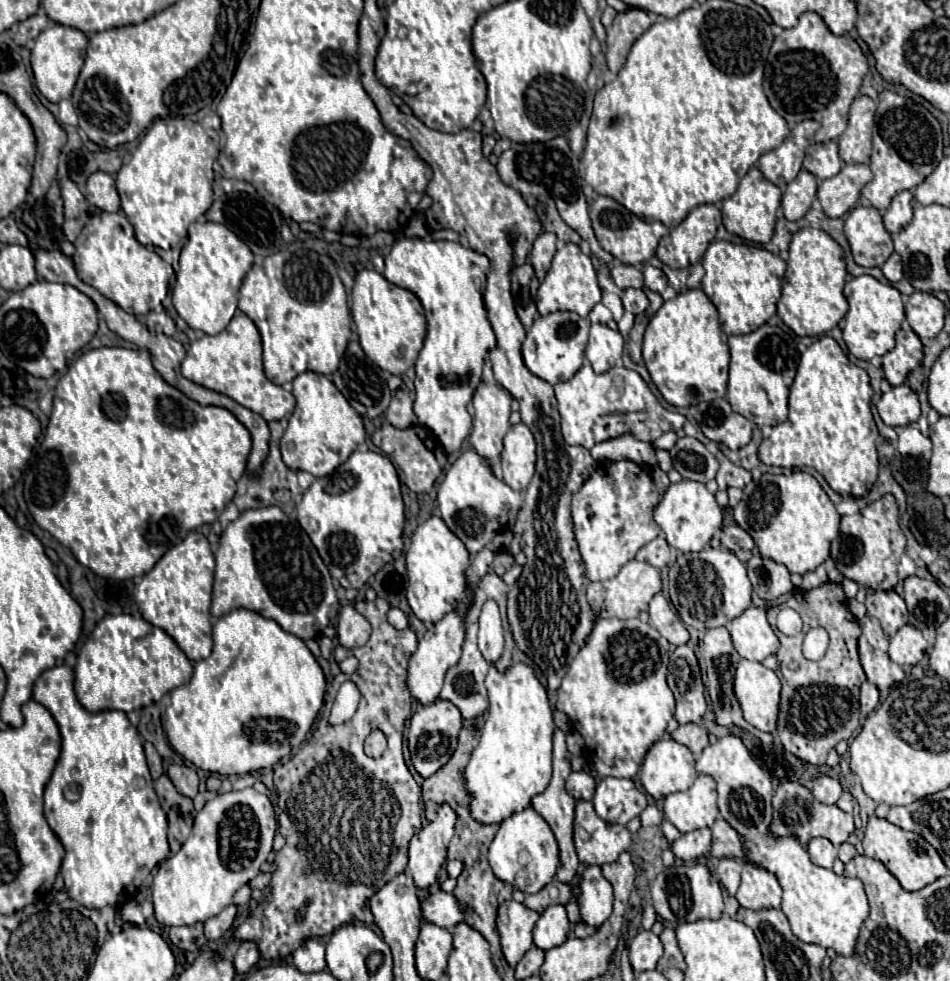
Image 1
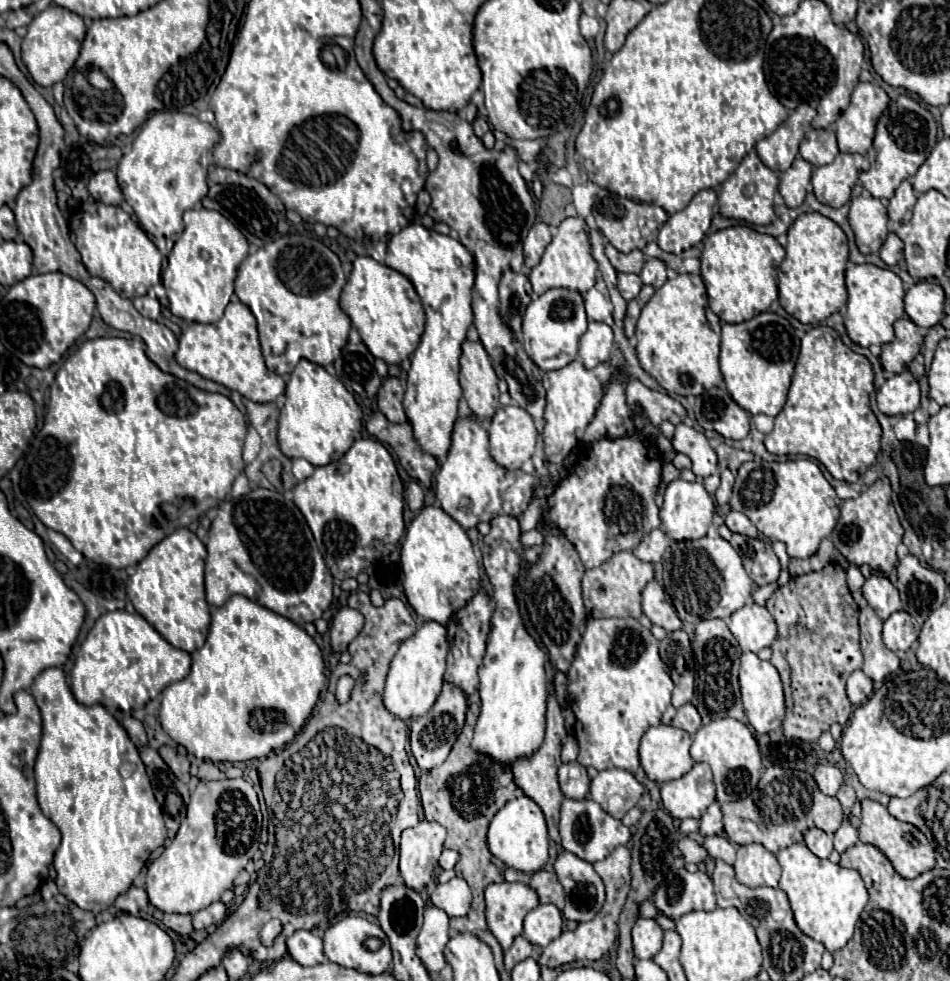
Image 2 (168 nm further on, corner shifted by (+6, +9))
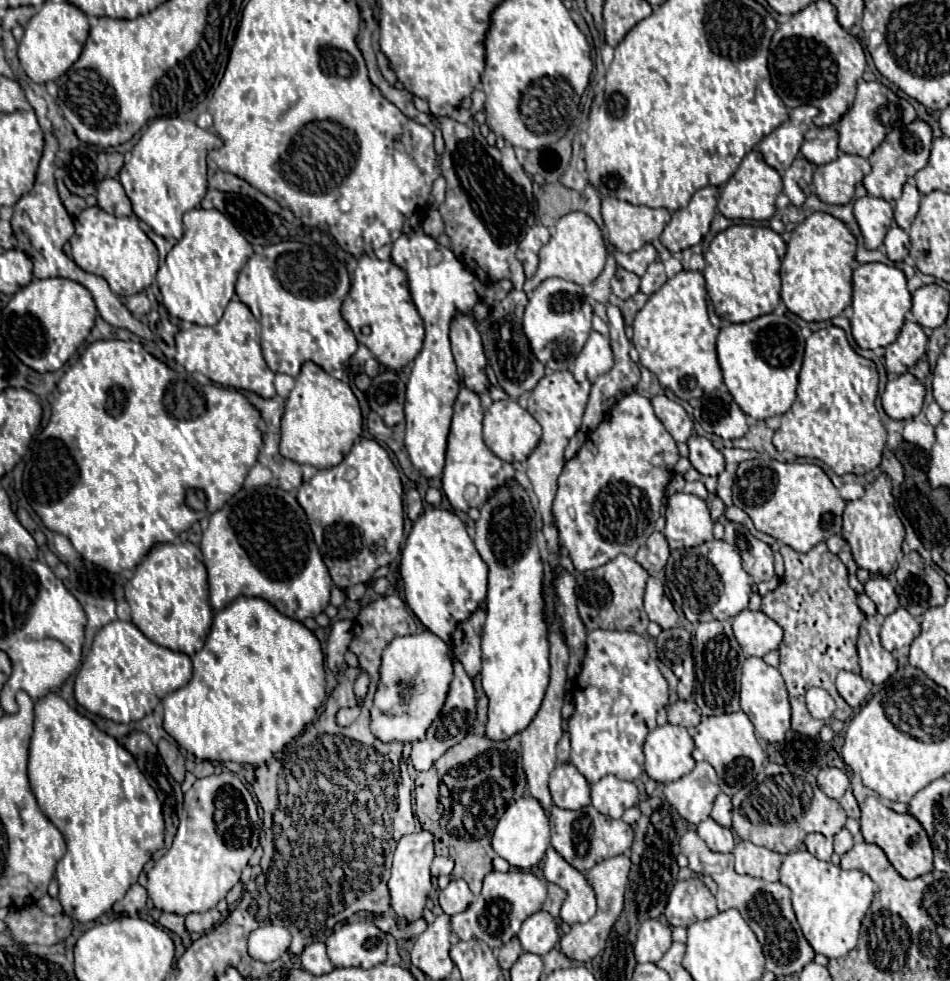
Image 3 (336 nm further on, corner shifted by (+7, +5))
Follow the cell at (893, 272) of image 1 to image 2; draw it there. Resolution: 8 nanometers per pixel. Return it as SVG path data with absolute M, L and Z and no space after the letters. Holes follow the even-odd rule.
M890 232L890 236L886 238L886 242L880 248L880 258L888 264L888 266L896 266L898 262L902 262L902 240Z

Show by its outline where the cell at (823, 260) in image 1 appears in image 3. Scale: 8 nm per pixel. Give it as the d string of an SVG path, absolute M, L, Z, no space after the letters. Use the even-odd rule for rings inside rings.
M813 212L791 234L787 254L781 264L781 300L807 322L821 322L839 316L851 304L851 274L857 240L839 218L825 212Z

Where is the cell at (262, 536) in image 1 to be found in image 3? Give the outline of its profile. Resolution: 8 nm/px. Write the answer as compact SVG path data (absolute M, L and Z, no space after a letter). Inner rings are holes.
M271 486L239 490L221 510L211 514L199 548L209 572L209 598L215 610L221 610L231 600L245 594L265 598L275 604L279 612L301 622L305 618L315 618L329 604L331 576L313 540L307 516L291 492Z

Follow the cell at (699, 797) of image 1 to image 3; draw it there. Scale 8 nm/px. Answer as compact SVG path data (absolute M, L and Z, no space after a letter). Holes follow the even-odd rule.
M697 762L693 772L665 784L663 794L687 822L699 824L709 818L713 802L719 794L715 768L709 762Z

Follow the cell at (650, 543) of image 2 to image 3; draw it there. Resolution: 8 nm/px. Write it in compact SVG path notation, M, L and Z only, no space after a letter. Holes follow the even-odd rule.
M653 532L647 540L647 548L641 548L635 560L651 574L661 572L669 558L669 544L661 532Z

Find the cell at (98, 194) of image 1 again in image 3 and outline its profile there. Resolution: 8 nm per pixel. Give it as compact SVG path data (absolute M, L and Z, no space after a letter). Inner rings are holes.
M103 180L97 188L99 206L113 216L131 216L131 202L119 180Z

